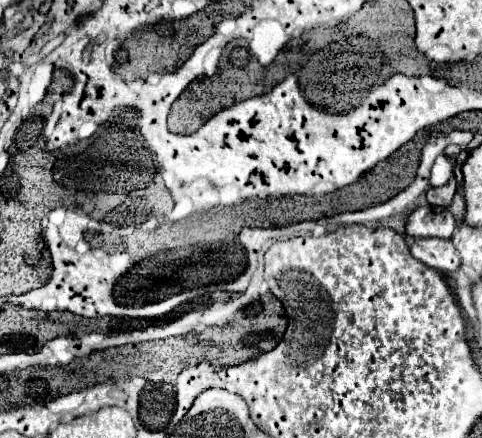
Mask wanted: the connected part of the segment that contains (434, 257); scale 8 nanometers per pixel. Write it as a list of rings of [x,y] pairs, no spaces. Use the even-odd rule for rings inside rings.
[[[418,238],[412,244],[412,256],[420,260],[424,266],[442,270],[442,272],[452,272],[460,266],[460,254],[452,246],[450,240],[442,238]]]

